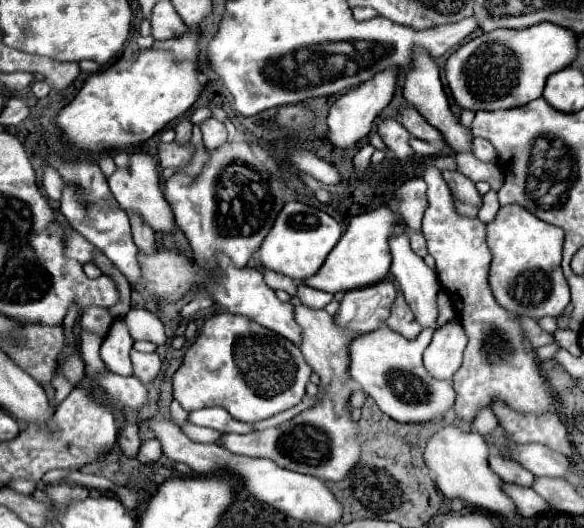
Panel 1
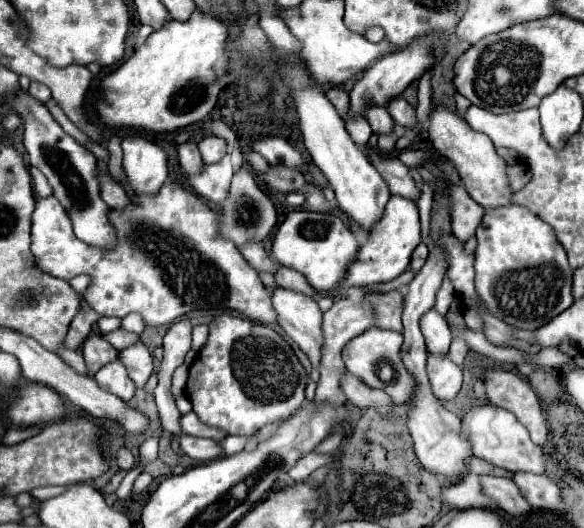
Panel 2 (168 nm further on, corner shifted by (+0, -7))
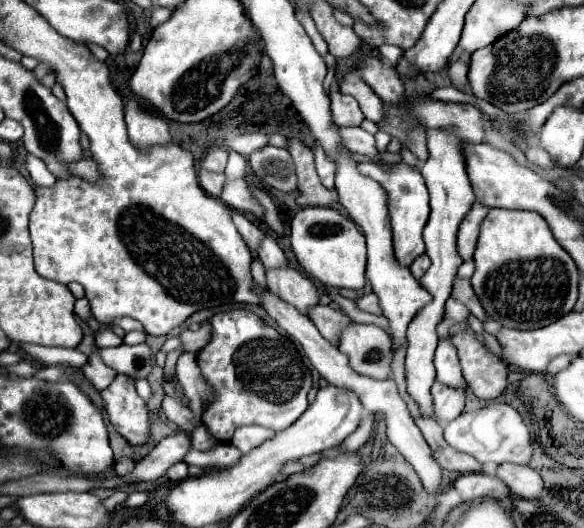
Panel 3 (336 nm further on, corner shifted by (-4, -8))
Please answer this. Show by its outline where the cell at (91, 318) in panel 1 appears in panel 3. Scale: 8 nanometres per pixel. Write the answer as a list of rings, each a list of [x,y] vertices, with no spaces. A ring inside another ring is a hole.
[[[98,350],[88,356],[88,362],[82,366],[82,372],[86,374],[88,380],[92,380],[94,388],[96,388],[98,392],[104,390],[104,388],[116,378],[116,372],[114,372],[112,368],[108,368],[108,366],[100,360]]]

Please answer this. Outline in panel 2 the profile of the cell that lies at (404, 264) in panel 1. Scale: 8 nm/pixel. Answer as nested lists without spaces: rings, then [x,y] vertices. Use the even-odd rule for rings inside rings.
[[[432,309],[428,315],[424,315],[422,331],[426,337],[426,347],[430,355],[448,355],[450,343],[452,343],[452,333],[436,309]]]

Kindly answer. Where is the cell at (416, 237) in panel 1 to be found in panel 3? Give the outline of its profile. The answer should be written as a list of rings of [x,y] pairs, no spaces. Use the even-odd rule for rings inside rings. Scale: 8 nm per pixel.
[[[422,254],[422,256],[418,256],[418,258],[412,262],[410,272],[412,272],[414,278],[420,278],[420,276],[428,270],[428,266],[430,266],[430,258],[428,258],[426,254]]]

